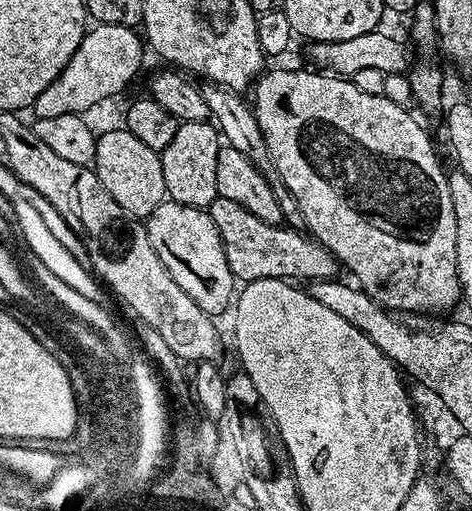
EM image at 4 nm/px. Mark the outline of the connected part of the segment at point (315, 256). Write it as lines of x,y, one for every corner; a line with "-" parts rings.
216,196
207,211
223,240
226,261
236,281
254,283
256,280
303,278
306,282
336,279
341,265
334,255
314,237
286,225
261,221
243,206

